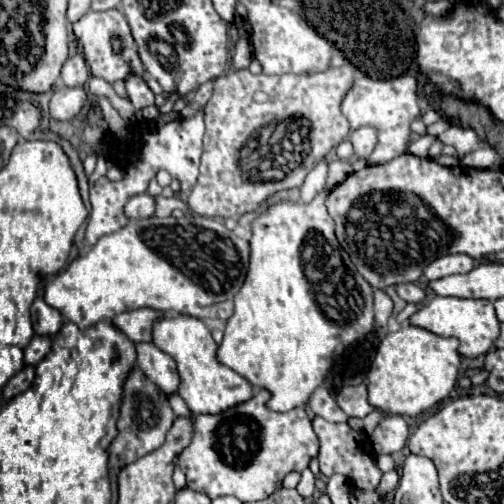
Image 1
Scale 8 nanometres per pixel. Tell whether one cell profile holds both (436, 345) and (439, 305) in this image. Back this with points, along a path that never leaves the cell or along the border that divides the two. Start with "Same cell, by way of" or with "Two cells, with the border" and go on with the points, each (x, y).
Two cells, with the border (408, 324), (424, 328), (428, 332), (438, 334), (438, 336), (456, 337), (459, 340), (458, 352), (463, 359)

